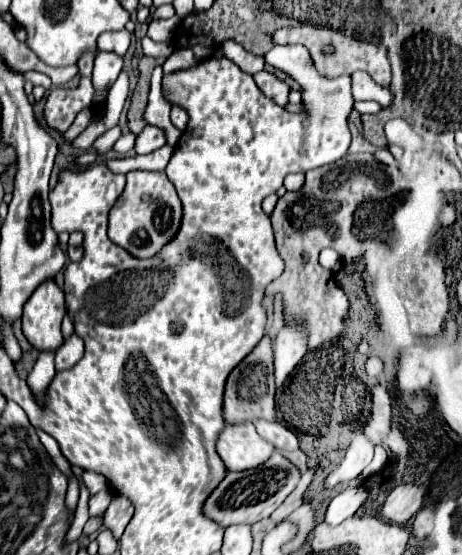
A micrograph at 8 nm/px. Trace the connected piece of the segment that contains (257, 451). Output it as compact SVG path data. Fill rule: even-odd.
M251 422L225 426L217 440L217 454L229 472L257 468L269 460L273 450L275 448L255 432Z

